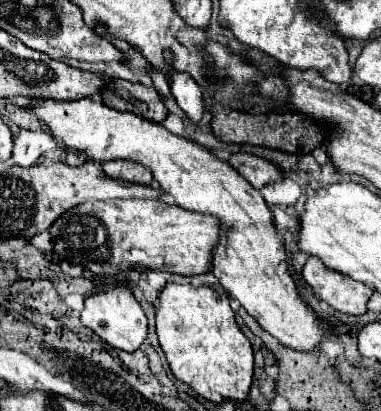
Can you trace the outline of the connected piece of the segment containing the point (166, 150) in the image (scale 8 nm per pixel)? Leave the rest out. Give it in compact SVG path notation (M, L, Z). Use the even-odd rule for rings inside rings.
M80 98L72 102L62 100L36 100L30 104L32 114L44 122L52 134L54 140L58 140L60 146L66 150L72 150L76 154L86 156L92 162L108 162L108 160L132 160L142 166L146 166L154 180L160 184L160 188L174 198L174 202L186 210L202 212L216 216L220 220L220 238L218 244L212 248L212 274L220 280L220 286L228 290L232 298L236 298L246 312L274 338L278 338L282 344L294 348L294 350L316 350L322 336L328 330L326 322L318 322L318 316L306 306L302 296L296 290L296 284L290 278L288 264L286 264L286 252L282 248L282 240L276 234L272 214L262 198L262 194L244 178L236 168L232 168L228 162L222 162L216 158L210 150L198 146L192 140L174 136L168 132L162 124L148 122L142 116L130 114L130 112L116 112L104 104L104 100L90 100Z

